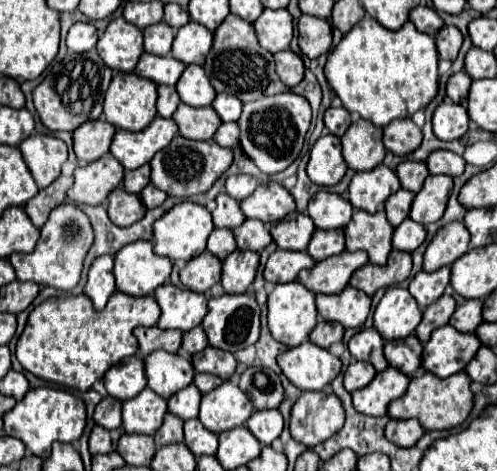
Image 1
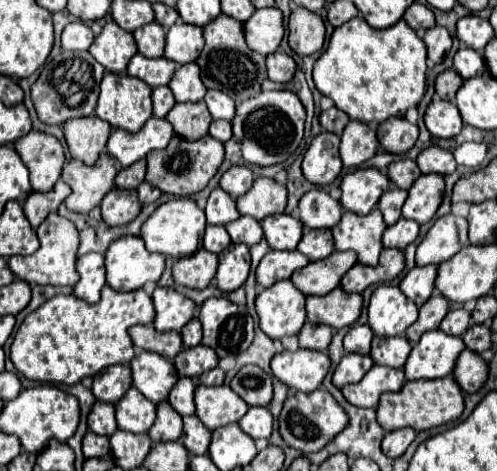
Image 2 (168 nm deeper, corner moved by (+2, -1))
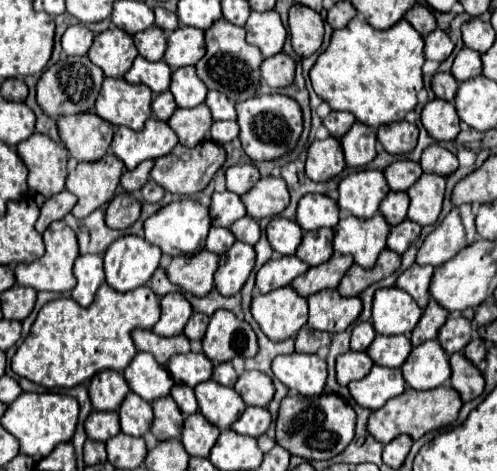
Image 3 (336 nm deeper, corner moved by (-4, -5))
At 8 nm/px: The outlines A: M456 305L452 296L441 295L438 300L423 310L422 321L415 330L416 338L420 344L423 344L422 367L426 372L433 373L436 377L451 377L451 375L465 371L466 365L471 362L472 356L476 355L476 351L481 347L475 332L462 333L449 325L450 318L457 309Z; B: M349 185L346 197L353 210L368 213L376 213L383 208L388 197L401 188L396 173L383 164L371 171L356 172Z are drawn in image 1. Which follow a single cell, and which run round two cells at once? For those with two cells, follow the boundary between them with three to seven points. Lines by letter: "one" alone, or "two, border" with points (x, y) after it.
A: two, border (448, 324), (443, 324), (436, 328), (430, 334), (429, 339), (423, 344)
B: one

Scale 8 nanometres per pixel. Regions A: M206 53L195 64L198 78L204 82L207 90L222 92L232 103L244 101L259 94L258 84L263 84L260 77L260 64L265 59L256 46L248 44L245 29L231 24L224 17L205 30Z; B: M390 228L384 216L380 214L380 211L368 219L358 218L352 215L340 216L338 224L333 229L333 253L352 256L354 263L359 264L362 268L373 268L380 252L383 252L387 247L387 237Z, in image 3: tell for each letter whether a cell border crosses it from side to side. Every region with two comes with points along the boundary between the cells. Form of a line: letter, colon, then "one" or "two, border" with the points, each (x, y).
A: one
B: one

